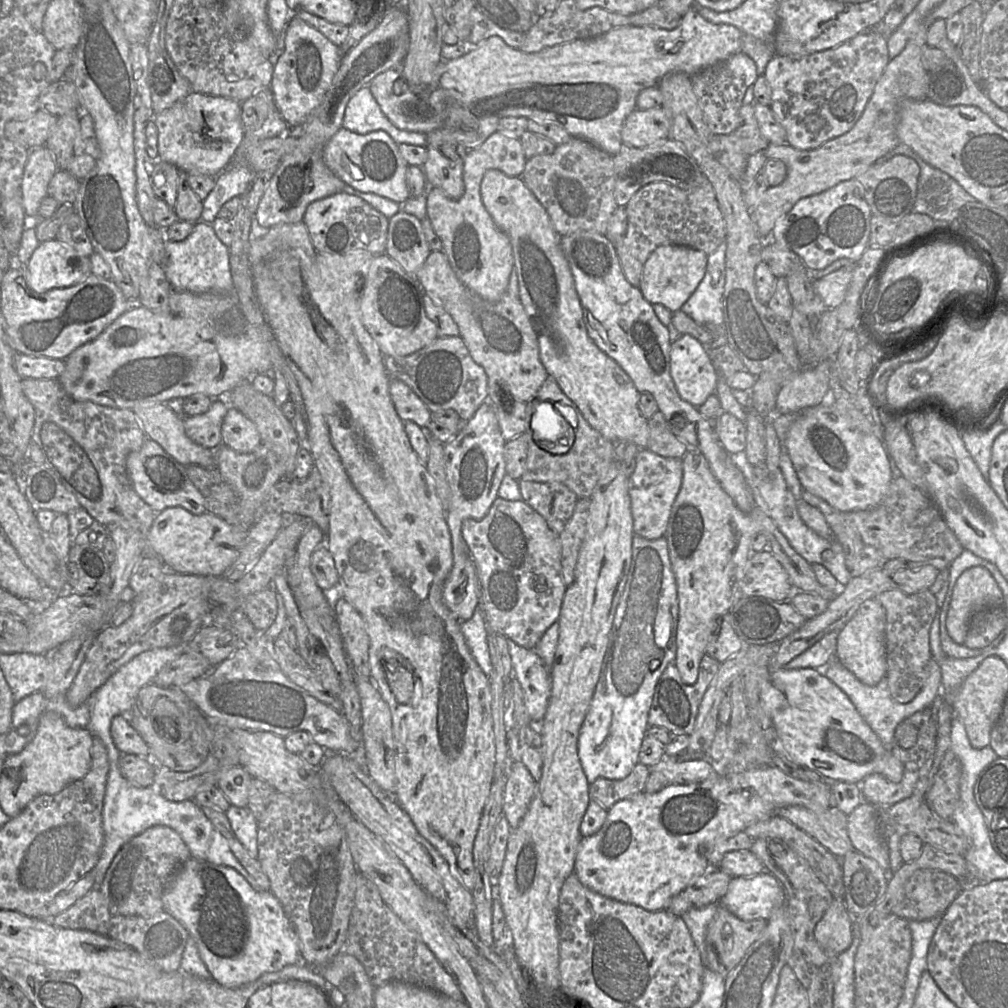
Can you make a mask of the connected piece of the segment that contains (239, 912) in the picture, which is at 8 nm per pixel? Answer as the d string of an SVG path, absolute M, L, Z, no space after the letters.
M190 857L171 878L169 885L163 895L163 909L175 917L186 928L189 936L195 940L200 957L206 965L211 978L225 987L242 987L254 982L267 973L277 972L287 966L300 963L299 939L280 901L271 892L254 888L234 868L214 864L203 859Z

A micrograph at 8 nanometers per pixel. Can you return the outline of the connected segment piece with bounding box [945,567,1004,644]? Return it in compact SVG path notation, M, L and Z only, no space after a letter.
M971 567L955 581L946 613L946 630L952 640L962 644L971 613L980 607L1004 606L1003 593L989 571Z

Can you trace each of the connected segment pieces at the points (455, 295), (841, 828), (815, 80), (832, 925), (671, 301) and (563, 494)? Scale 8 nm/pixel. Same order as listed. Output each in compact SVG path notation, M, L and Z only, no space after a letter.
M431 251L414 276L426 295L437 300L451 315L471 357L485 370L488 379L486 402L493 406L510 401L527 403L535 399L549 375L540 361L536 333L519 299L514 269L507 290L498 301L486 300L465 286L442 251Z
M787 806L777 815L809 834L838 858L854 851L848 835L848 815L838 808L813 810L803 806Z
M876 30L862 32L834 48L800 59L775 55L763 77L771 88L769 107L786 130L786 144L811 150L851 130L889 60L887 38Z
M833 900L814 929L818 945L830 957L848 949L853 940L852 924L843 900Z
M661 245L644 264L638 288L651 304L661 304L671 312L681 310L706 273L708 255L689 246Z
M518 481L522 500L541 515L547 526L560 534L571 518L580 499L563 484L557 482Z

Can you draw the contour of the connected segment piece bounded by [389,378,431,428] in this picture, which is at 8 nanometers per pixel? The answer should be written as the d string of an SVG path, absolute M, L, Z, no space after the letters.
M390 378L389 393L395 410L403 421L416 423L422 428L428 427L431 411L410 387L400 380Z

